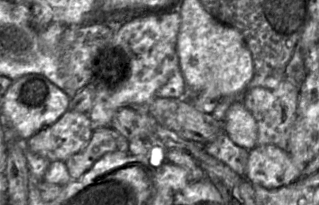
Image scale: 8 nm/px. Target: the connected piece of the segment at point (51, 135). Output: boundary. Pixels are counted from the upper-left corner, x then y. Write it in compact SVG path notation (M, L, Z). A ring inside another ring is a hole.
M68 109L55 123L27 140L27 146L49 162L65 162L87 147L93 130L87 114Z

